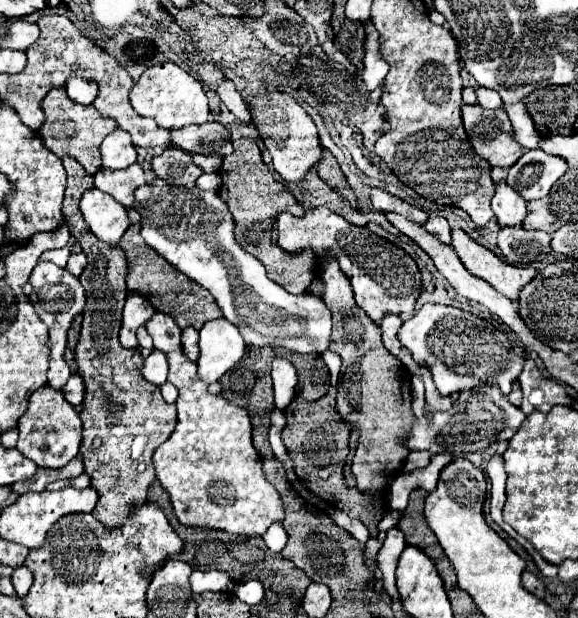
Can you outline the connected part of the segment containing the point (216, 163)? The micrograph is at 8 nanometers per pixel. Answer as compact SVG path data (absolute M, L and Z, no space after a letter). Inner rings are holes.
M191 155L193 161L197 161L197 165L201 165L201 169L205 173L215 173L221 169L223 159L219 155Z

